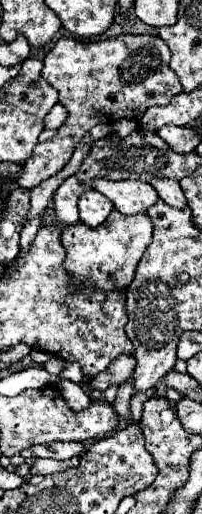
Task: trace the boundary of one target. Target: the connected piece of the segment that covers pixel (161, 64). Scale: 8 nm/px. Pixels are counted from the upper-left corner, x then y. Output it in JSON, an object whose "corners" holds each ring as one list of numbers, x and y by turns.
{"corners":[[117,35,101,41,61,37,43,59,41,75,59,91,59,103,69,111,69,119,51,141,37,143,33,155,23,163,17,185,33,189,41,181,61,171,73,155,83,135,99,125,113,125,119,119,137,119,149,107,167,105,183,87,169,67,169,47,159,35]]}

